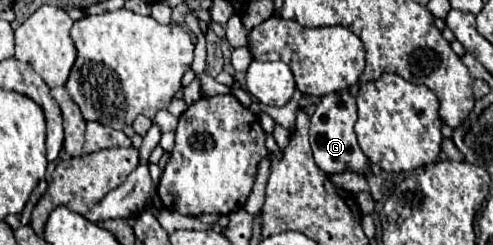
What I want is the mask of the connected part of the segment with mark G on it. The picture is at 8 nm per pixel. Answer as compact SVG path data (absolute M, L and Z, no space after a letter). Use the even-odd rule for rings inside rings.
M348 91L342 93L330 93L320 99L316 105L316 111L310 121L310 145L316 159L316 165L326 173L344 173L344 171L366 171L366 157L358 147L354 123L358 119L358 107L354 95Z

